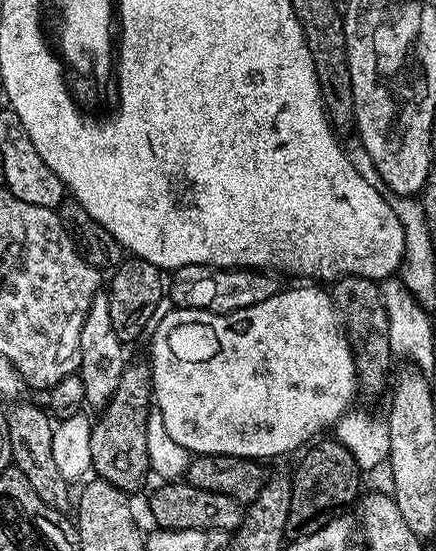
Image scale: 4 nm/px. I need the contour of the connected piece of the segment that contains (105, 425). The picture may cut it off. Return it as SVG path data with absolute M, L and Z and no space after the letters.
M118 395L109 401L107 407L100 413L101 421L98 419L93 427L91 434L91 462L93 463L93 472L98 477L106 480L111 486L117 487L124 494L132 494L141 488L141 483L145 480L145 475L150 475L149 459L147 458L147 430L145 429L145 417L147 407L145 408L143 400L139 396Z

